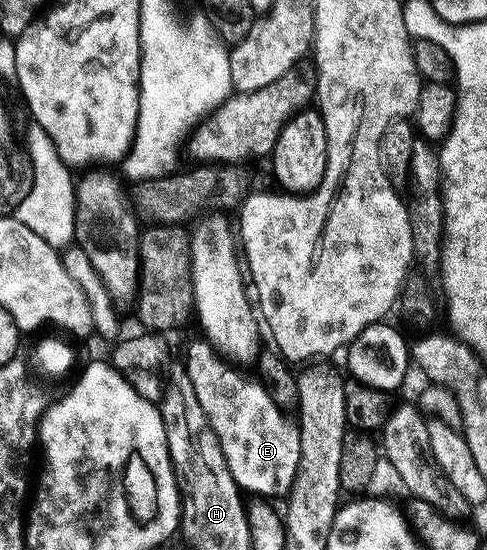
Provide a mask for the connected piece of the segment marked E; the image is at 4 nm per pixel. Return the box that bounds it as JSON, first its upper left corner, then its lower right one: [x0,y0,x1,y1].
[184,338,300,498]

